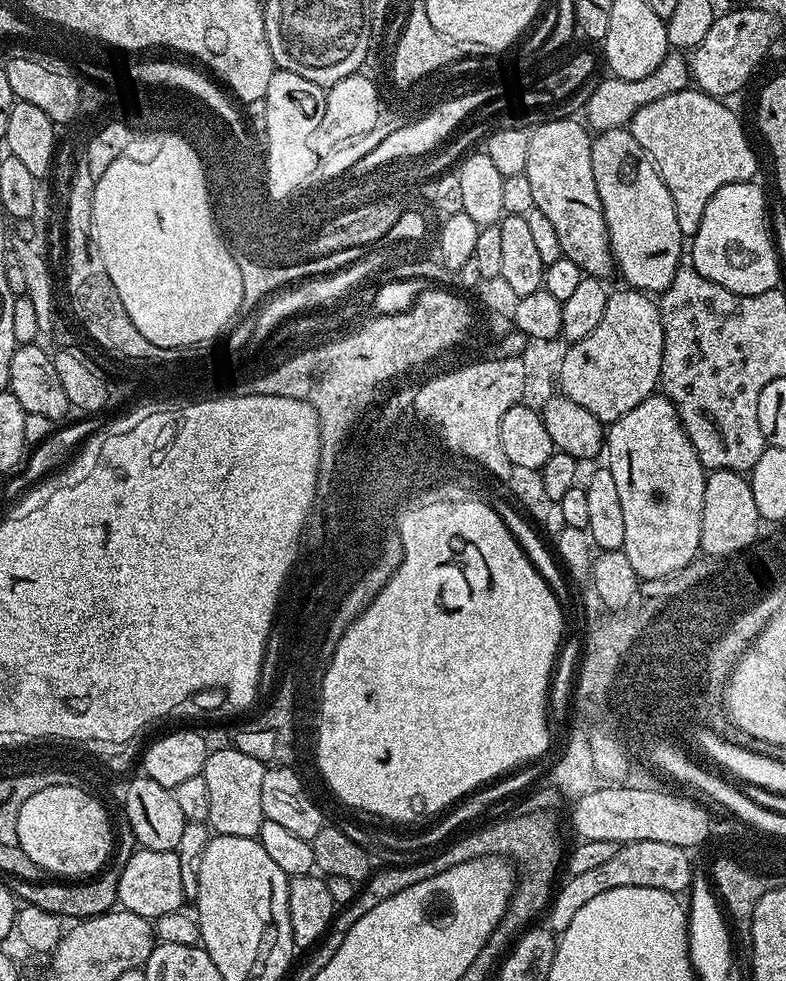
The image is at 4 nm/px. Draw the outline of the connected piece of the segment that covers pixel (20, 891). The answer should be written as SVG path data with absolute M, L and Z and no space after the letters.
M120 814L114 820L114 851L110 857L110 863L99 874L81 879L79 882L51 882L40 883L38 881L26 881L25 884L16 884L13 896L17 901L38 906L38 910L46 910L50 914L61 918L73 916L73 921L79 922L88 919L89 916L101 916L104 912L113 911L118 904L118 878L126 866L126 862L136 851L136 835L132 832L130 822Z

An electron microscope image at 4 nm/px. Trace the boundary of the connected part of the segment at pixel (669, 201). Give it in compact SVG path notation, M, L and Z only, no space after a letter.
M615 128L599 133L592 141L590 162L594 166L594 186L598 188L598 198L604 211L604 225L608 231L608 246L612 254L615 271L620 272L627 287L649 294L665 292L676 271L682 266L680 255L686 252L686 237L678 230L678 218L674 215L674 198L666 190L659 170L646 149L634 138L627 128Z

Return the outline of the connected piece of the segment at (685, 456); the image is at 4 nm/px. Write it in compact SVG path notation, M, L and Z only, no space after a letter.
M663 394L648 396L630 414L622 414L606 428L606 467L614 474L622 501L626 538L622 551L630 558L641 581L662 579L682 570L701 555L702 498L706 494L706 469L698 458L675 406Z

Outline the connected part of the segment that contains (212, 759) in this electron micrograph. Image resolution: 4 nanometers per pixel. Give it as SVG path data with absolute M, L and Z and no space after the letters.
M236 747L209 752L203 776L210 793L210 814L206 821L215 835L256 838L265 820L262 814L262 774L266 765Z

